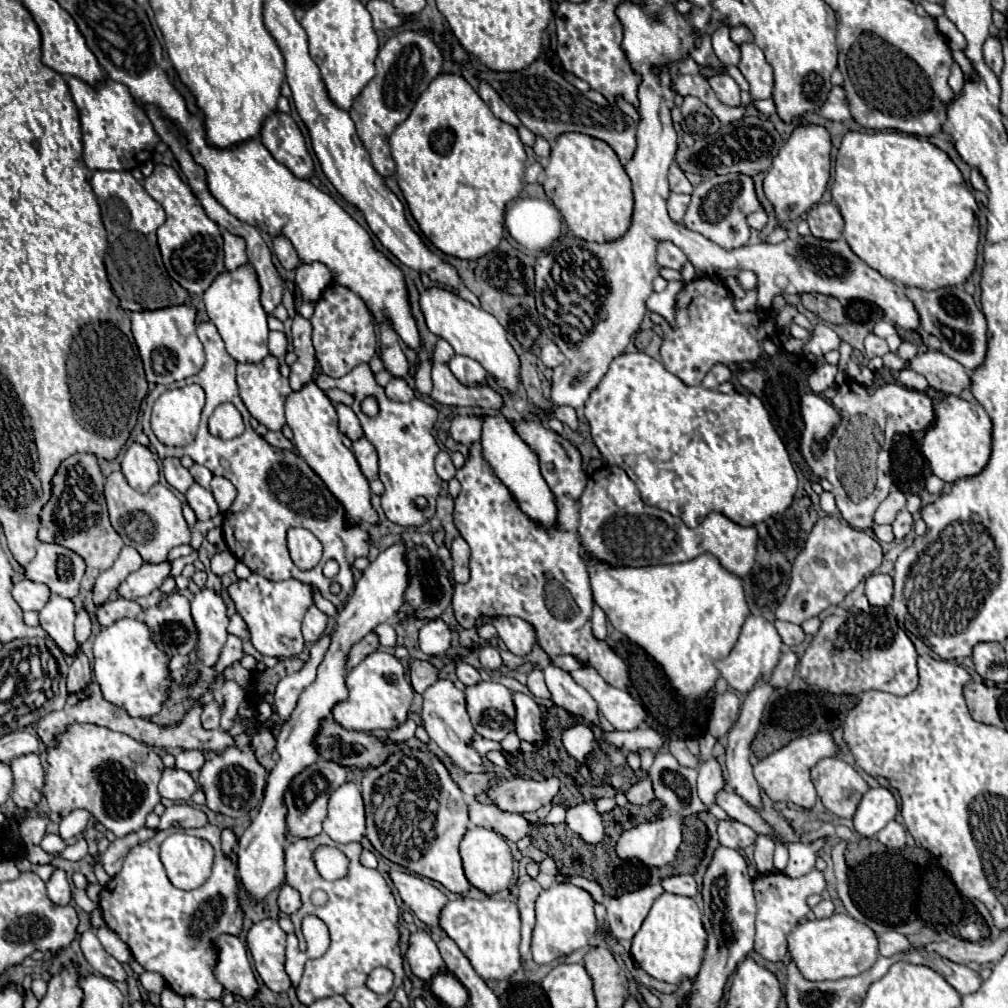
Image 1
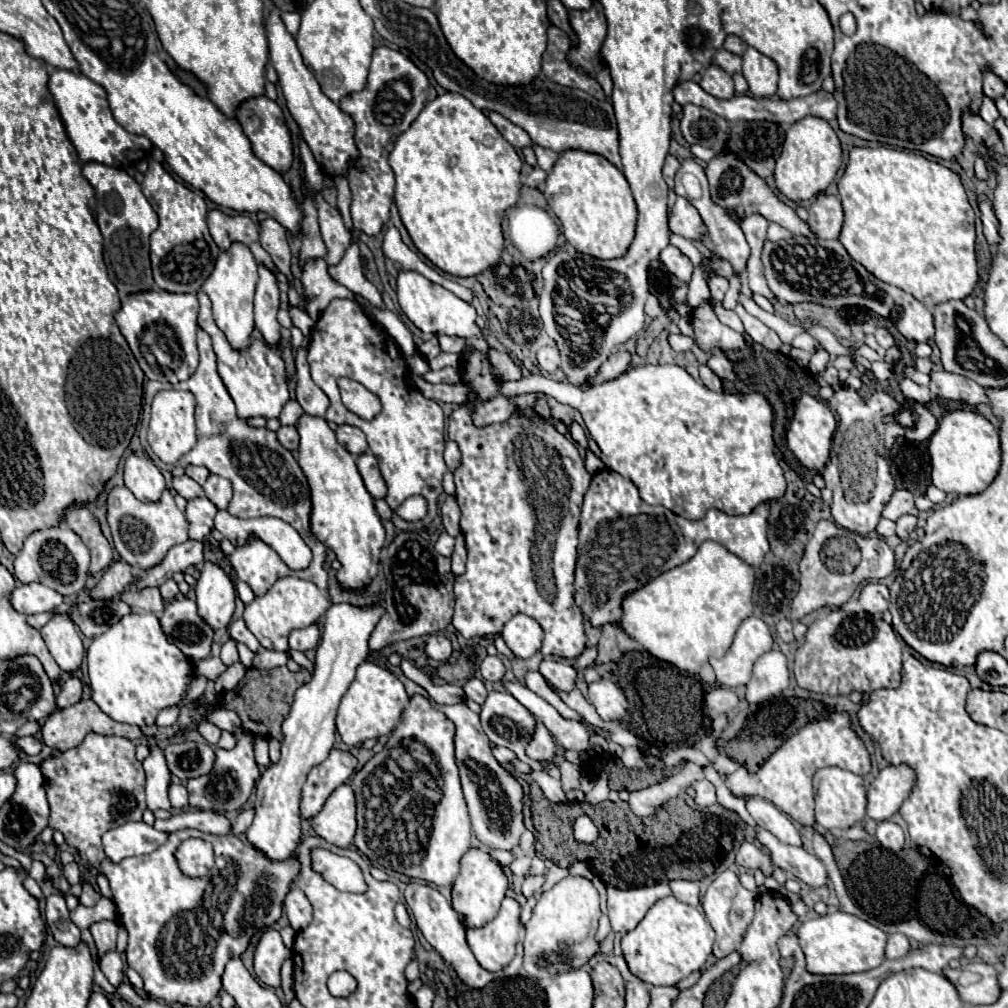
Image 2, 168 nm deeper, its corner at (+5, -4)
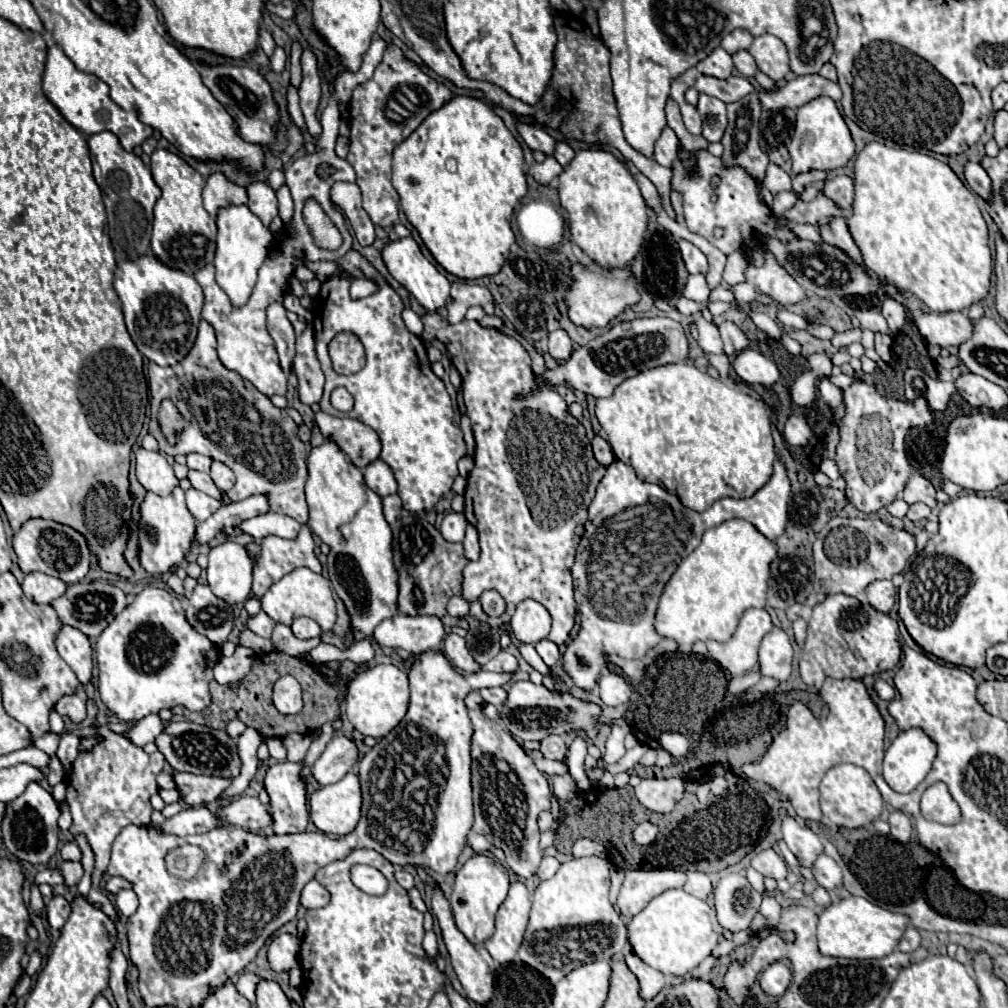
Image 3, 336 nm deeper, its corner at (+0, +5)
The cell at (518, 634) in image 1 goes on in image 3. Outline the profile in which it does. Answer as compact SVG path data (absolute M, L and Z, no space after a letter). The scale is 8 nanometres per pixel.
M524 600L516 606L516 612L510 620L514 636L524 644L536 644L546 638L550 632L550 614L536 600Z

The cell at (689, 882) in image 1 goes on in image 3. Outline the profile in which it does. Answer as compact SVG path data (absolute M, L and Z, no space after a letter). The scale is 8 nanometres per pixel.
M688 872L688 880L684 884L684 890L700 900L706 900L712 892L712 884L710 884L710 878L708 874L702 874L702 872Z

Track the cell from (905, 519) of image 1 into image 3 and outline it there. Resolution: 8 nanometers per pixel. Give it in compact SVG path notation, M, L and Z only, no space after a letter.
M918 502L918 504L912 504L912 506L910 506L910 510L908 510L908 514L906 514L906 516L908 516L912 522L918 522L918 520L928 518L928 516L930 516L930 512L932 512L932 510L930 510L928 506L924 506L922 502Z

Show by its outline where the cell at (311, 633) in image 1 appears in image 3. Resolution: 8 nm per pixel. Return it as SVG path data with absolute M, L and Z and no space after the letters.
M296 618L292 622L292 632L296 638L300 640L308 640L308 638L316 638L320 636L320 626L312 620L312 618Z

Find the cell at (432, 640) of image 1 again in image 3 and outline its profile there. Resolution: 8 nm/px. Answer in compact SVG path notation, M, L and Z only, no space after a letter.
M448 634L444 638L444 654L452 660L454 666L458 666L464 672L476 674L482 670L482 666L472 658L470 650L466 648L466 640L460 638L458 634Z

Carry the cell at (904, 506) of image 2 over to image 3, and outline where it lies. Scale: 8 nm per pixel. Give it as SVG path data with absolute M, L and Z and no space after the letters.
M914 472L902 492L902 498L908 502L908 504L916 504L916 502L924 502L926 506L930 508L936 508L936 488L934 484L924 478L920 472Z

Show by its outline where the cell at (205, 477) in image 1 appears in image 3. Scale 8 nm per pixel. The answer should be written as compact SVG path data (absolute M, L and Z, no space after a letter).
M188 454L188 468L190 468L190 470L210 472L210 462L212 462L212 458L208 458L208 456L202 456L202 454Z

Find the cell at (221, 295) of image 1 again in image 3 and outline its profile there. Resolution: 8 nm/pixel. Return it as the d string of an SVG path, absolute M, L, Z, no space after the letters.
M232 204L232 206L220 208L218 216L216 216L216 224L218 224L216 258L214 258L216 282L230 296L234 306L242 306L252 294L252 288L258 278L258 268L262 266L262 262L268 256L268 246L270 246L274 234L244 204L240 204L240 206Z

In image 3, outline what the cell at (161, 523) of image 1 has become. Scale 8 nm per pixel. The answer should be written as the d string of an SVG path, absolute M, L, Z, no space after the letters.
M176 486L174 492L166 498L152 492L146 494L140 520L140 562L150 574L162 576L172 566L180 564L188 556L194 544L194 536L196 536L196 520L186 508L184 490L180 486Z

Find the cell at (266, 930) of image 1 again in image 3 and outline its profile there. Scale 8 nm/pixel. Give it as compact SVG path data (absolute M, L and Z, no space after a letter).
M280 934L272 940L268 948L268 960L272 970L276 972L290 972L292 968L298 968L298 952L300 952L300 940L292 934Z

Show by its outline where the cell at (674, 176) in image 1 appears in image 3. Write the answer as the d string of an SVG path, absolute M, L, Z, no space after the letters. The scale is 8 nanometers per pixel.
M664 128L660 138L656 140L656 146L654 146L654 160L662 166L672 166L674 158L676 158L676 150L678 150L678 138L676 138L676 132L672 128Z

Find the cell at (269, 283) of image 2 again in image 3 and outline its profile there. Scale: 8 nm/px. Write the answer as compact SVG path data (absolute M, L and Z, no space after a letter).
M274 302L268 308L268 332L276 342L276 350L280 354L280 366L286 374L292 372L292 360L296 356L294 348L294 328L286 318L286 308L280 302Z

